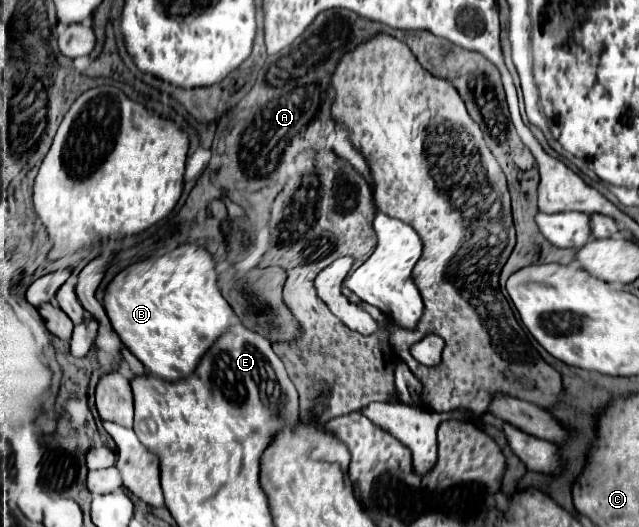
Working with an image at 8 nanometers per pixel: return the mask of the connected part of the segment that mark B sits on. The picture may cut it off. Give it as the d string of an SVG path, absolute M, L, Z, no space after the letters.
M181 244L181 246L177 246L175 250L171 250L171 252L163 254L163 256L159 256L159 258L155 258L155 260L151 260L151 262L143 262L143 260L141 260L141 262L131 264L129 268L125 268L123 272L119 272L119 274L107 284L107 288L105 288L105 298L103 298L103 306L105 306L105 312L107 312L109 320L111 320L113 330L115 330L115 332L119 334L119 338L123 340L125 348L127 348L151 374L155 374L155 376L159 376L159 378L163 378L163 380L169 380L169 382L181 380L181 378L189 376L189 374L195 370L197 362L199 362L201 356L209 350L209 346L217 340L217 336L221 336L221 334L229 328L229 318L233 316L231 306L227 304L227 300L221 296L221 292L219 292L219 288L217 288L215 260L213 260L213 256L211 256L203 246L199 246L199 244Z

